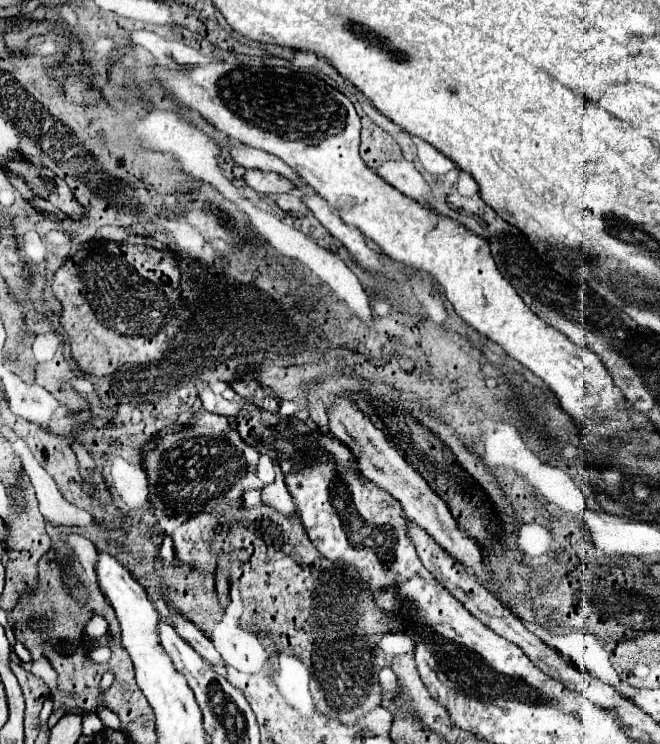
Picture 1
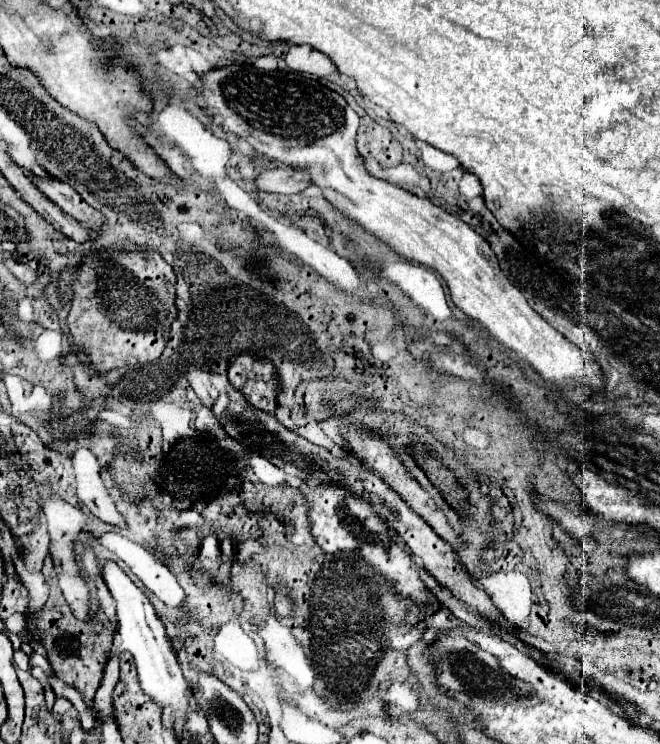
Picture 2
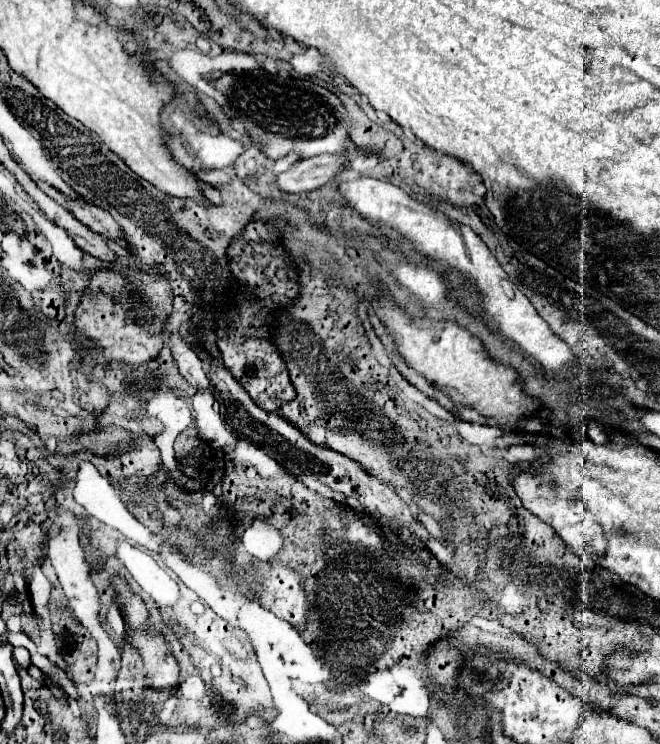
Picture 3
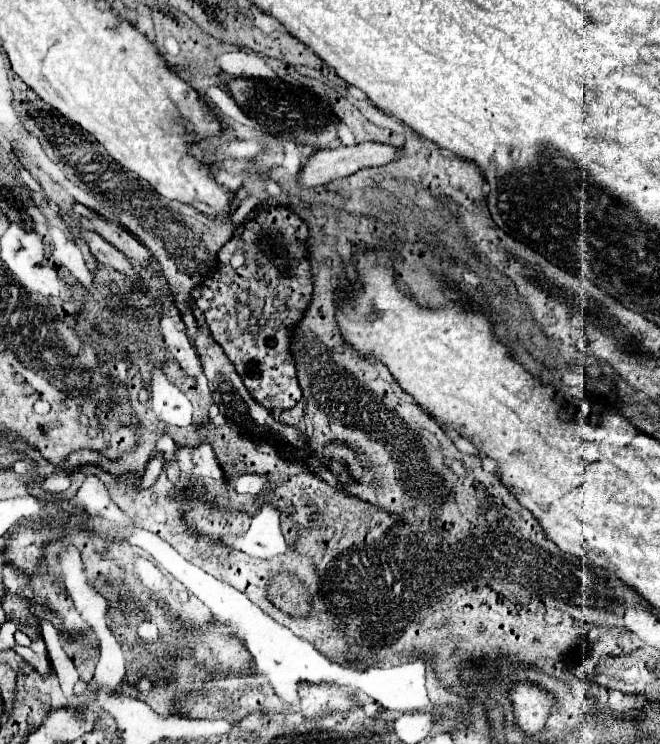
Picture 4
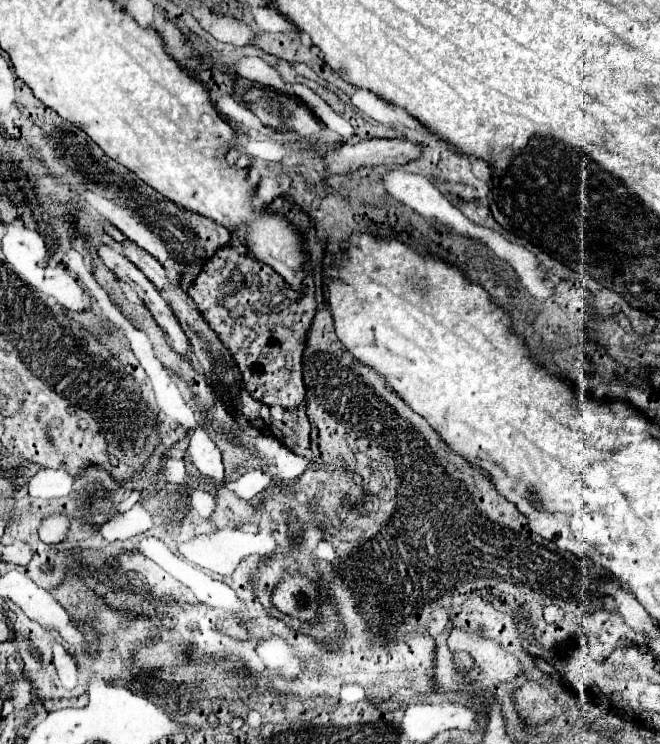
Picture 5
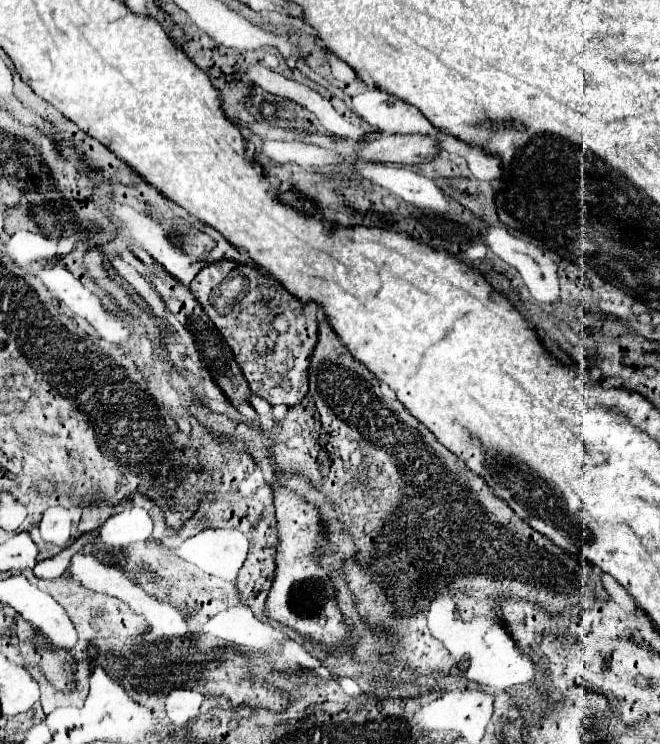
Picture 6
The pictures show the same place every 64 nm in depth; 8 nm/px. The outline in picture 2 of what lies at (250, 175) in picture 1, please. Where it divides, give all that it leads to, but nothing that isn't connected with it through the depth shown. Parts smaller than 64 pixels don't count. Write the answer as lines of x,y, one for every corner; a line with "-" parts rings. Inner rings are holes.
276,168
264,170
254,178
254,184
262,192
278,192
278,194
296,194
308,188
308,176
304,172
296,172
296,168

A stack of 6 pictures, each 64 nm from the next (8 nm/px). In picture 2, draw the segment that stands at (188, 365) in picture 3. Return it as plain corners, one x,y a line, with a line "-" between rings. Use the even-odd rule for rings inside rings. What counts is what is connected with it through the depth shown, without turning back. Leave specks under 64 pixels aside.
190,366
188,368
188,380
190,380
190,386
194,388
196,396
204,402
204,406
212,408
214,406
214,396
212,396
212,386
210,386
210,378
204,370
196,368
196,366

